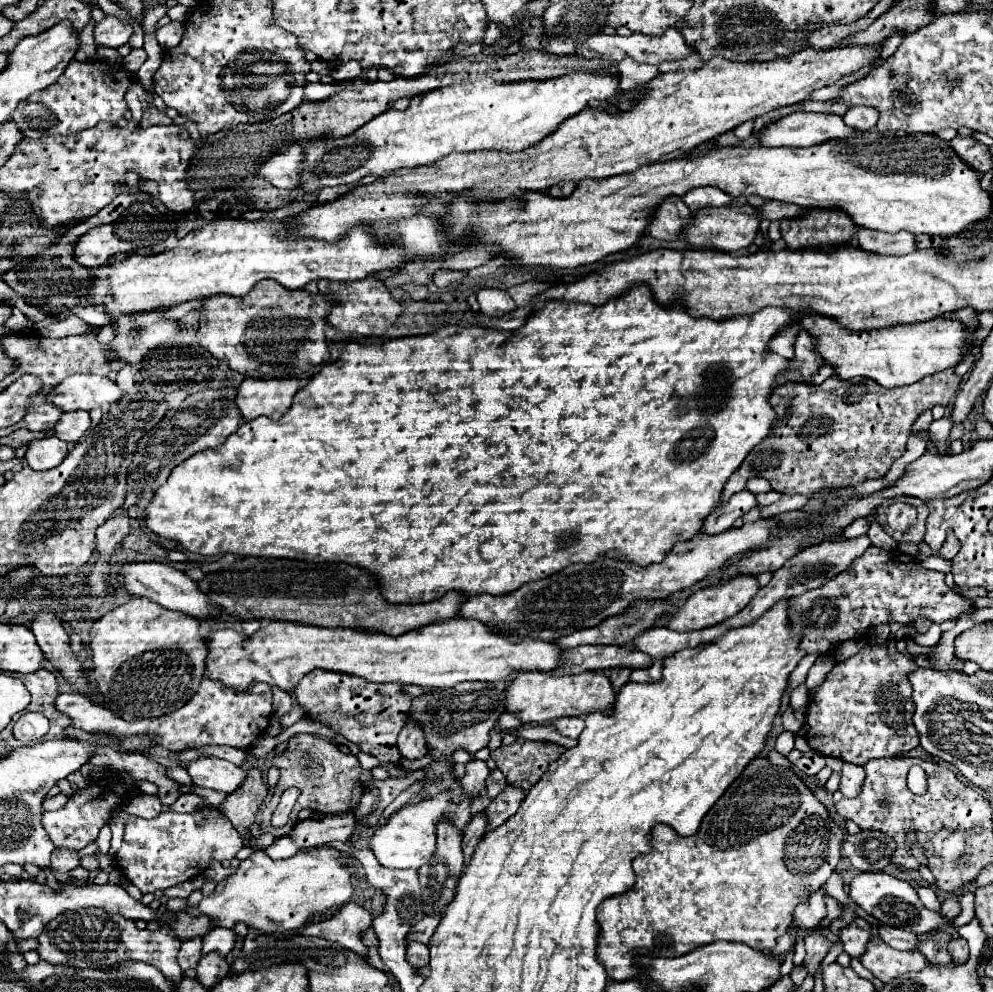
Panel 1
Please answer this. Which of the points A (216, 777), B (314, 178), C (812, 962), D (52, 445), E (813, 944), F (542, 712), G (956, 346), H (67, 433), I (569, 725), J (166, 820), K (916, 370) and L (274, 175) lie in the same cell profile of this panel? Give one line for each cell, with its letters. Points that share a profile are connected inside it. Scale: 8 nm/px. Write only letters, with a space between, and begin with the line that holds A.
A
B
C E
D
F
G K
H
I
J
L

